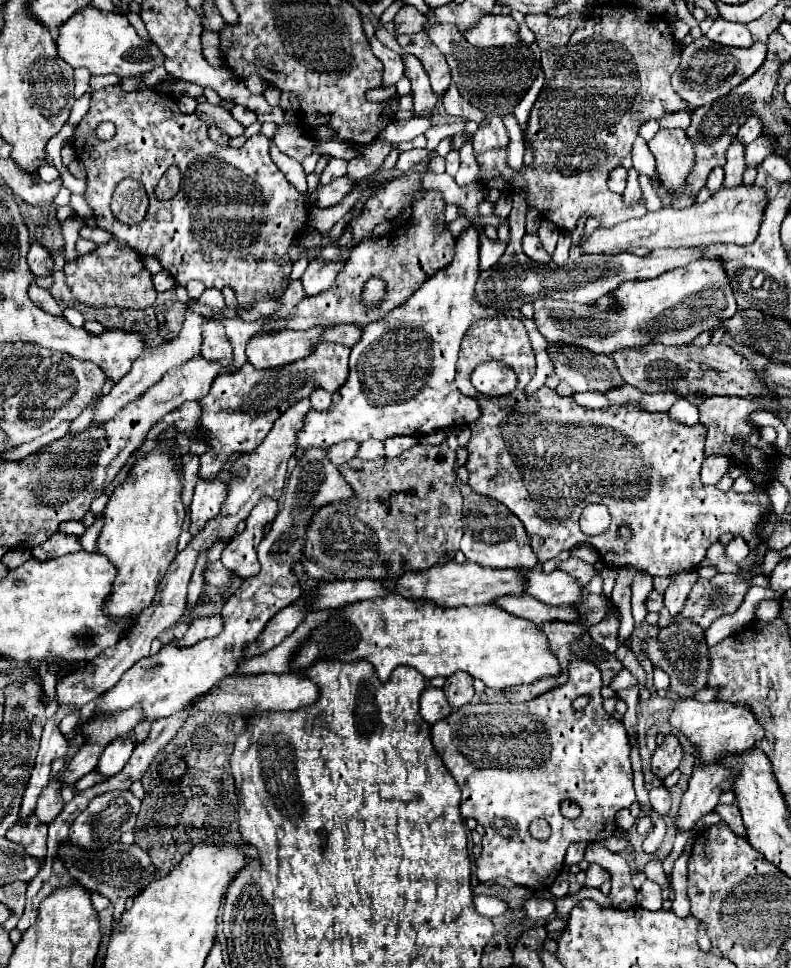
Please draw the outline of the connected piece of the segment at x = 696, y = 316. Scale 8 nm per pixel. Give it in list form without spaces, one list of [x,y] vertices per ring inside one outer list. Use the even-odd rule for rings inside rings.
[[[698,258],[694,262],[690,262],[688,266],[684,268],[676,268],[676,270],[668,270],[656,278],[650,278],[650,280],[636,280],[636,282],[624,282],[624,286],[618,286],[616,292],[616,298],[620,298],[620,302],[624,302],[624,310],[620,314],[596,314],[596,318],[592,318],[592,314],[588,314],[588,306],[584,304],[574,304],[574,302],[564,302],[564,300],[536,300],[534,302],[534,320],[536,320],[536,326],[540,330],[542,336],[546,336],[546,340],[552,344],[552,342],[572,342],[574,346],[584,346],[592,352],[598,352],[598,354],[612,354],[616,350],[622,350],[622,348],[628,348],[628,346],[634,346],[634,344],[650,344],[650,342],[664,342],[664,344],[688,344],[692,342],[700,332],[706,332],[706,330],[712,330],[712,326],[716,326],[716,322],[720,322],[720,318],[730,318],[732,314],[736,314],[736,300],[734,300],[734,294],[732,294],[732,286],[728,282],[728,276],[726,276],[726,270],[724,270],[724,264],[722,260],[718,258]]]

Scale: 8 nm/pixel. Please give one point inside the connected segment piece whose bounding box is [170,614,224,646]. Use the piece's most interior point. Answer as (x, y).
(206, 626)

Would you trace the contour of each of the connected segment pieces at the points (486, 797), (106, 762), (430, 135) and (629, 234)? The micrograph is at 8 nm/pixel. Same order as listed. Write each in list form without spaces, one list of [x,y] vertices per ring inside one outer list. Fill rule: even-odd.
[[[586,660],[570,662],[568,680],[524,704],[466,704],[450,716],[432,724],[432,744],[446,768],[462,790],[460,812],[464,818],[476,818],[484,826],[482,854],[476,860],[476,876],[480,882],[508,876],[528,890],[544,890],[560,874],[564,854],[570,842],[600,842],[614,834],[614,816],[618,810],[628,808],[634,800],[630,744],[626,728],[620,720],[602,708],[602,678],[598,666]],[[590,694],[590,704],[584,710],[574,710],[572,700]],[[570,798],[582,810],[576,820],[560,814],[560,802]],[[532,818],[546,818],[552,834],[548,840],[536,840],[528,832]]]
[[[116,738],[114,742],[110,742],[104,748],[104,752],[102,752],[102,756],[100,756],[98,764],[96,764],[96,772],[106,776],[106,778],[116,776],[126,766],[126,762],[130,760],[132,750],[134,750],[134,744],[130,740]]]
[[[454,122],[454,124],[438,124],[438,126],[432,126],[428,128],[428,132],[424,132],[428,144],[426,144],[426,150],[432,152],[440,140],[448,138],[448,136],[454,136],[454,134],[460,134],[464,132],[464,122]]]
[[[736,186],[722,188],[712,194],[704,204],[694,204],[684,210],[660,208],[648,212],[642,218],[620,222],[612,228],[596,228],[590,236],[582,232],[578,248],[580,254],[624,254],[638,246],[654,248],[702,248],[710,244],[752,244],[758,236],[764,210],[768,206],[768,194],[760,186]]]

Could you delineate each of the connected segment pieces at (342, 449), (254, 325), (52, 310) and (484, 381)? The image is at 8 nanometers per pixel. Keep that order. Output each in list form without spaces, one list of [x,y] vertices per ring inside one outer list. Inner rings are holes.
[[[346,440],[346,442],[338,442],[334,446],[328,448],[328,458],[334,462],[334,464],[342,464],[346,460],[352,460],[354,454],[356,454],[356,446],[358,442],[354,440]]]
[[[214,316],[214,318],[220,320],[220,322],[224,322],[228,340],[230,340],[232,350],[234,350],[232,366],[236,366],[236,356],[244,354],[246,344],[248,344],[248,340],[252,338],[252,332],[260,332],[260,330],[262,330],[262,324],[268,320],[268,318],[262,318],[262,320],[258,320],[258,322],[242,322],[242,320],[224,320],[224,318],[220,318],[220,316]]]
[[[32,282],[32,286],[30,286],[30,298],[32,298],[32,302],[34,302],[36,306],[40,306],[42,310],[46,310],[48,314],[52,314],[52,316],[62,316],[62,308],[58,306],[58,302],[52,298],[50,292],[44,290],[44,288],[38,288],[34,282]]]
[[[500,362],[480,364],[472,372],[472,386],[486,396],[506,396],[516,388],[516,374],[508,370],[508,366],[500,366]]]

